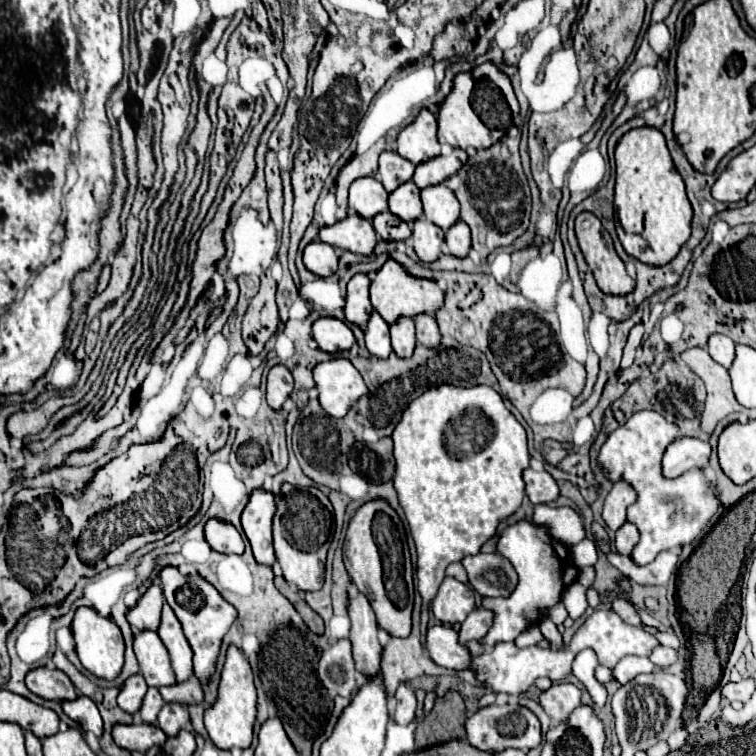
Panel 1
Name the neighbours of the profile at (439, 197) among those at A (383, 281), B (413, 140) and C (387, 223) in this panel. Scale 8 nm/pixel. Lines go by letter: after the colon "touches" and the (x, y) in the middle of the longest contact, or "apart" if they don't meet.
A: apart
B: apart
C: apart

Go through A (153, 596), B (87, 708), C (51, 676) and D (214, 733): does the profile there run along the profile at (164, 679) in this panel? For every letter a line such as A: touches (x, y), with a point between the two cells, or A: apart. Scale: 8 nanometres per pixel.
A: touches (145, 629)
B: apart
C: apart
D: apart

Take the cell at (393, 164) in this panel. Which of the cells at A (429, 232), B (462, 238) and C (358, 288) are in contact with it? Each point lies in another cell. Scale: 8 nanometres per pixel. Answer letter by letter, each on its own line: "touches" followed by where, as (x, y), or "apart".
A: apart
B: apart
C: apart

